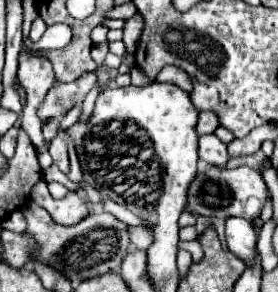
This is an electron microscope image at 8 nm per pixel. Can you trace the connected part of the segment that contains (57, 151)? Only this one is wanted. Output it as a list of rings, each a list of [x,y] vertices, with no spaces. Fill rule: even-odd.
[[[62,135],[54,137],[50,141],[50,147],[48,147],[52,159],[54,159],[54,165],[58,165],[58,169],[62,173],[68,173],[70,171],[70,165],[68,165],[68,147],[66,147],[66,141]]]

